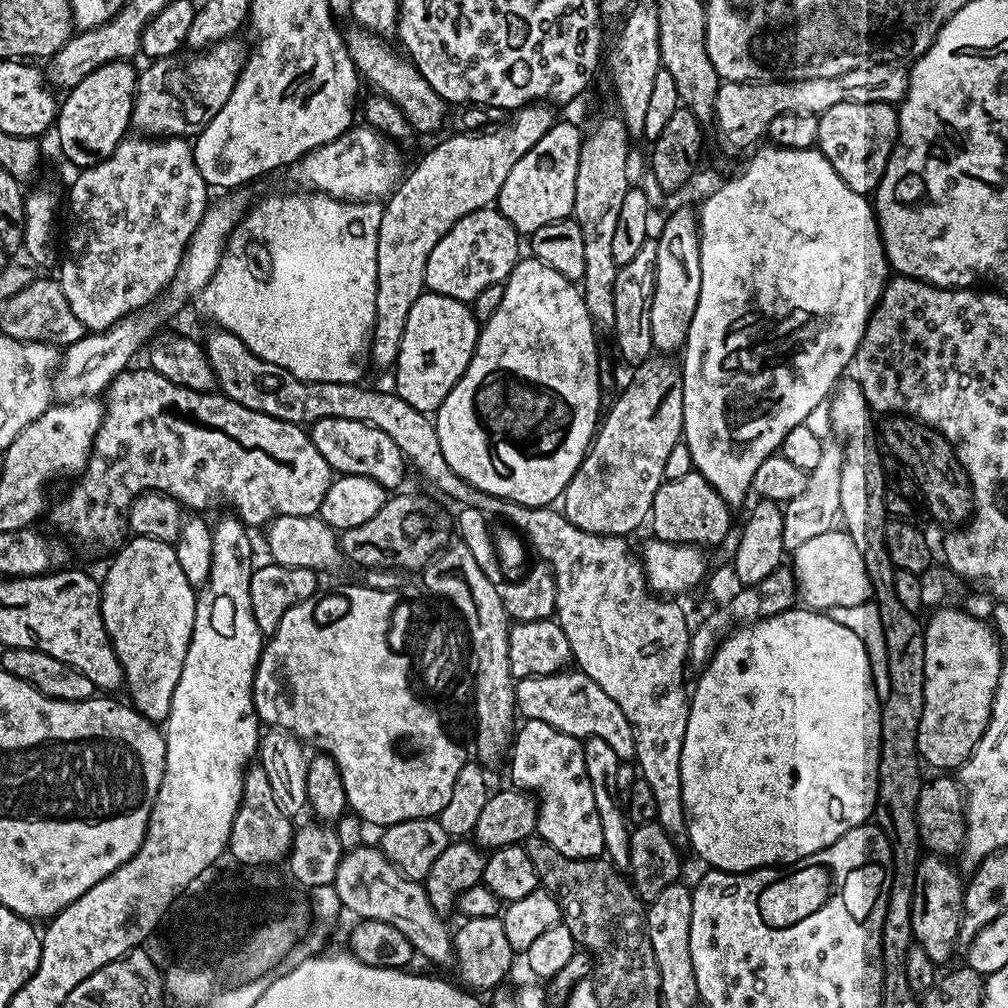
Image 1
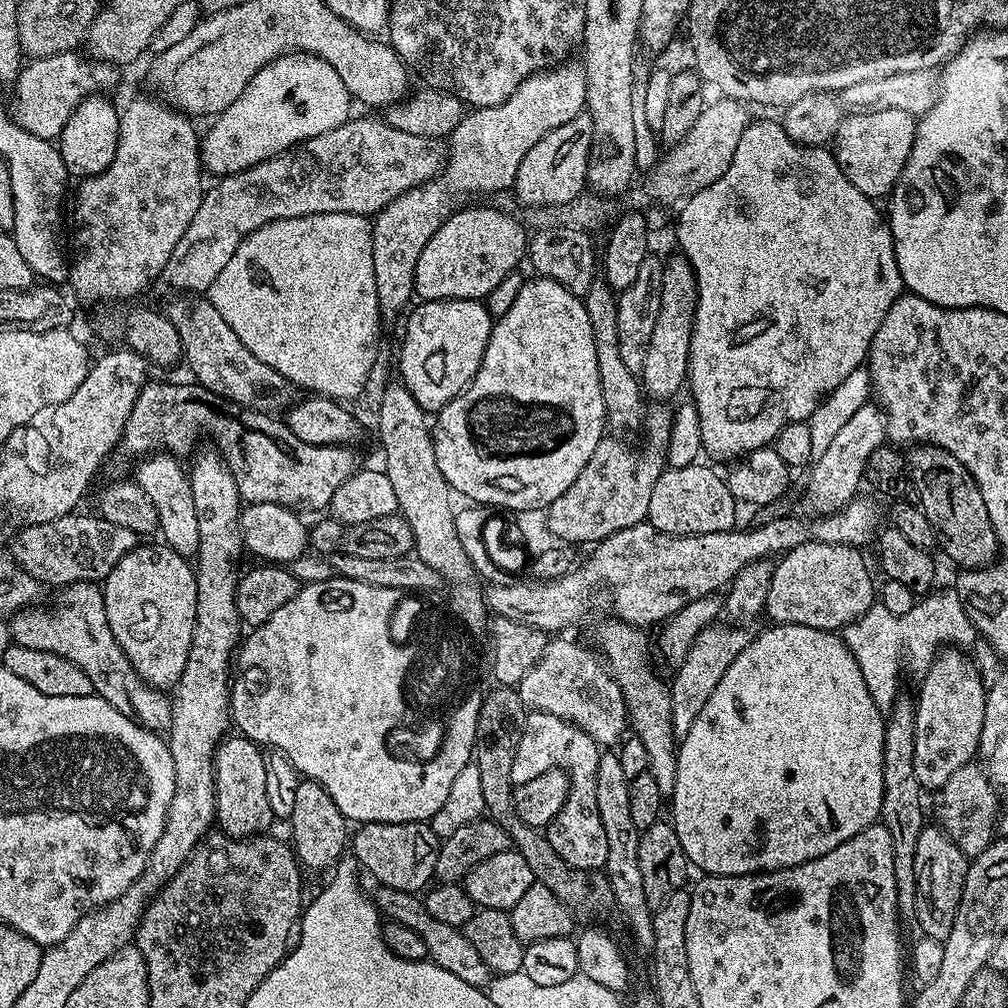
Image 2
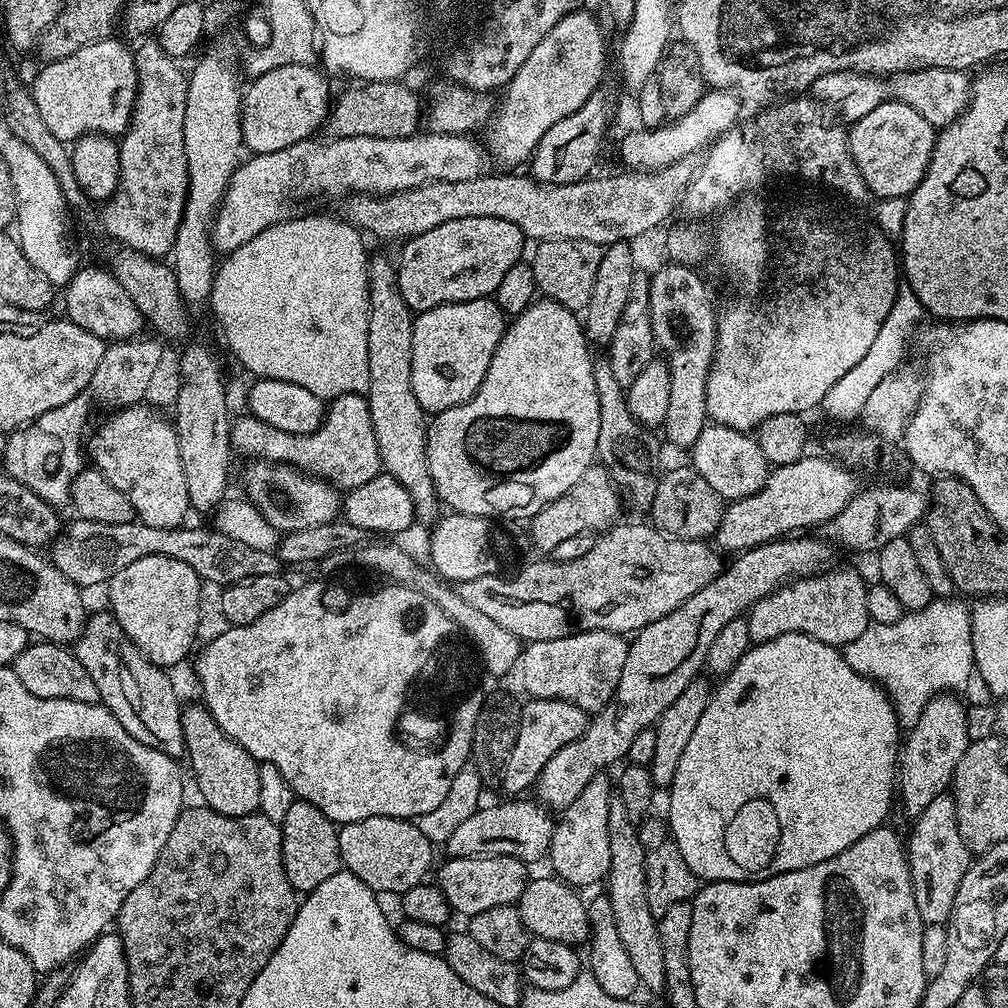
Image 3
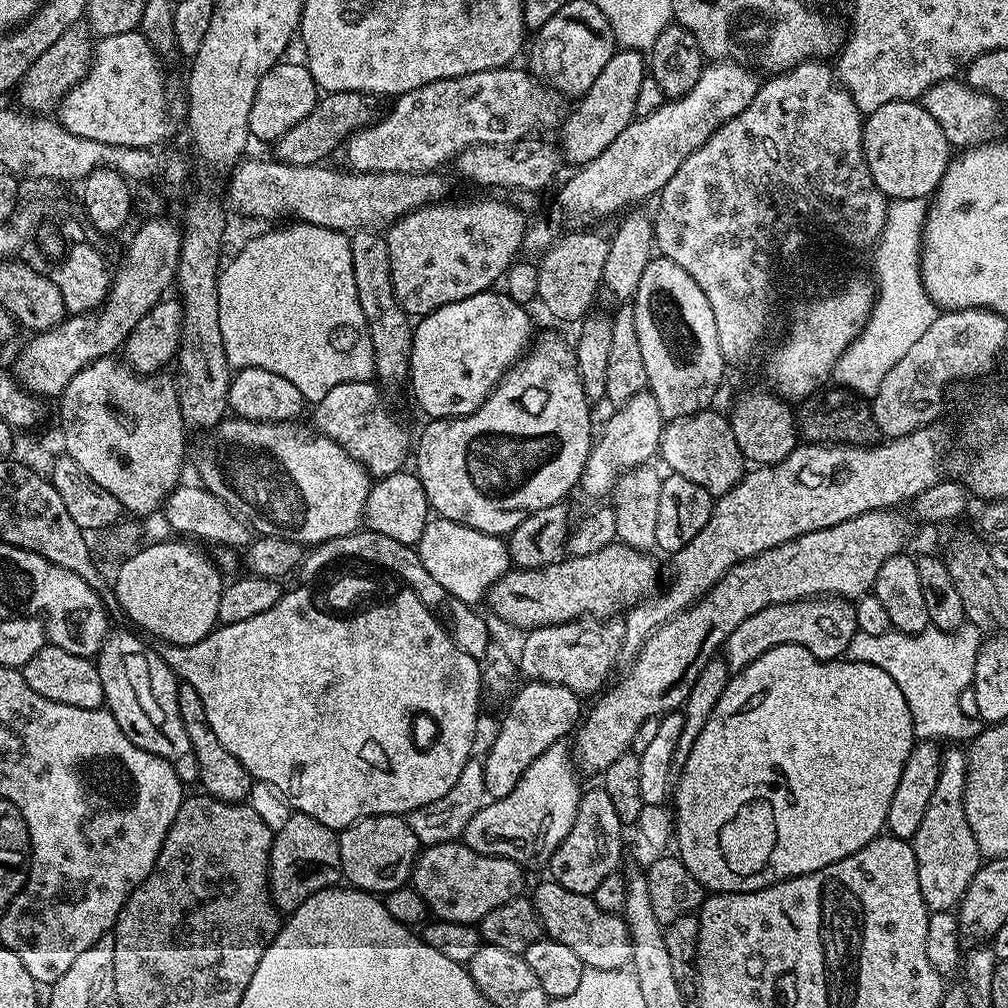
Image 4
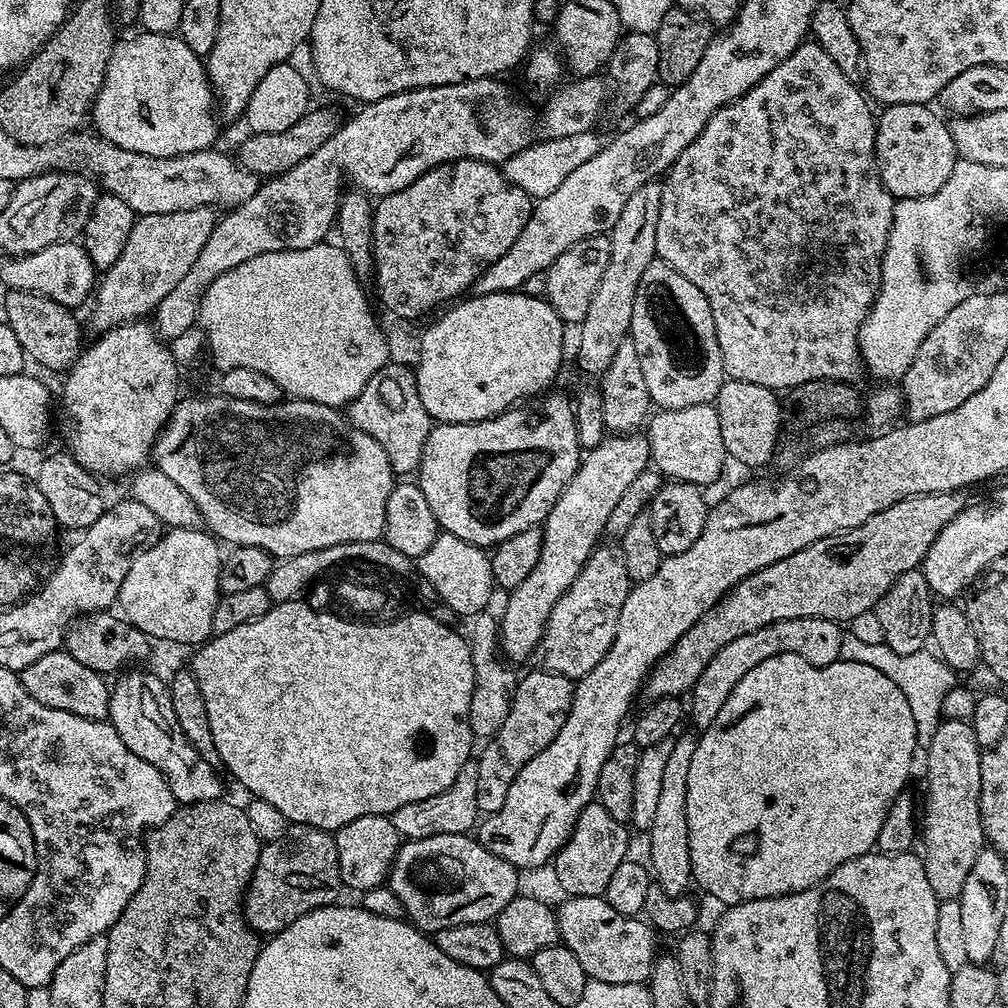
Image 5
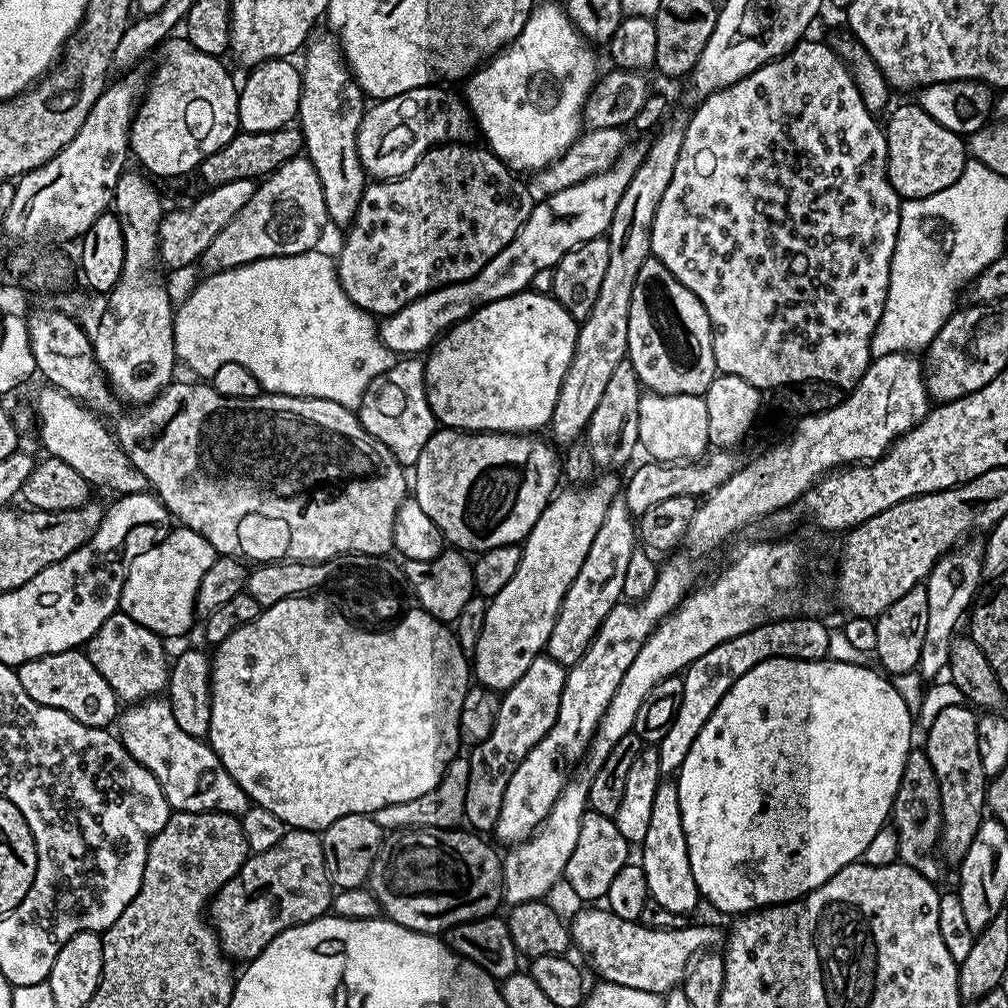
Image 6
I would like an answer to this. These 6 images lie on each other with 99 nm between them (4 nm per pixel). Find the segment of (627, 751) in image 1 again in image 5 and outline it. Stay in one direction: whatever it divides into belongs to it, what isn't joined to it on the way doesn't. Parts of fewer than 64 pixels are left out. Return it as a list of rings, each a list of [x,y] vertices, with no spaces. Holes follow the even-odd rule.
[[[597,547],[575,582],[562,594],[562,598],[558,598],[536,646],[534,661],[537,669],[562,674],[575,682],[590,674],[590,670],[606,658],[606,650],[610,650],[610,642],[614,642],[618,614],[622,610],[622,602],[626,602],[628,597],[630,581],[619,547],[604,547]]]

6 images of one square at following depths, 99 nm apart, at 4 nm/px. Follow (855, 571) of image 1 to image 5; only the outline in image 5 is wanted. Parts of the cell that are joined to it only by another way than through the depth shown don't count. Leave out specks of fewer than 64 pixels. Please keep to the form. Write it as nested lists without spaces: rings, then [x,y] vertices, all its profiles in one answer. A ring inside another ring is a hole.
[[[811,616],[779,620],[750,634],[742,634],[734,638],[734,642],[726,642],[726,646],[722,646],[718,654],[714,654],[710,662],[706,662],[690,693],[693,726],[696,730],[708,728],[710,722],[714,722],[718,710],[722,710],[722,702],[730,698],[734,686],[738,686],[738,682],[742,682],[742,678],[746,678],[746,674],[750,674],[750,670],[758,666],[758,662],[766,662],[766,658],[774,658],[778,654],[798,654],[806,658],[806,662],[821,668],[840,659],[840,647],[844,638],[845,633],[837,621]]]

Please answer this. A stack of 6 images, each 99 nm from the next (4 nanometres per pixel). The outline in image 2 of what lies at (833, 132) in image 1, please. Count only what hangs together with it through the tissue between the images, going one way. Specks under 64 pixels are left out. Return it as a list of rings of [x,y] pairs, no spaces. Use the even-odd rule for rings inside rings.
[[[878,110],[878,114],[852,112],[845,115],[834,137],[834,155],[844,177],[872,200],[887,197],[910,158],[916,137],[916,121],[917,117],[906,114],[906,110]]]

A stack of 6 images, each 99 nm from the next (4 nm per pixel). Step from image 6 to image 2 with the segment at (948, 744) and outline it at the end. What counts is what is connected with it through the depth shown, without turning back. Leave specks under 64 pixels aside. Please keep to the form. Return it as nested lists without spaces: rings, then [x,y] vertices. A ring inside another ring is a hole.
[[[926,826],[918,834],[918,850],[914,858],[916,867],[916,924],[919,931],[935,940],[945,940],[954,930],[954,918],[958,914],[958,902],[962,898],[962,886],[966,882],[969,857],[939,827]]]

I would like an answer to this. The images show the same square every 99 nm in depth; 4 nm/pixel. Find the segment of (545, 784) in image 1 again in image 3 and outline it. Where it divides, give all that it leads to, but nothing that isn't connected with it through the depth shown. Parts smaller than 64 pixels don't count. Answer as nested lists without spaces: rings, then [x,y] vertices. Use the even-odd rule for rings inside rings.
[[[531,698],[521,703],[521,721],[518,725],[518,738],[515,739],[514,750],[507,759],[503,772],[500,773],[499,783],[508,794],[520,794],[523,788],[531,789],[540,778],[541,770],[570,742],[579,738],[590,723],[589,713],[582,711],[565,700],[552,698]],[[607,775],[596,776],[570,802],[570,806],[559,813],[552,830],[552,846],[550,849],[551,871],[564,883],[577,890],[585,890],[607,877],[610,870],[610,845],[607,822],[610,815],[610,804],[614,797],[614,784],[607,780]]]

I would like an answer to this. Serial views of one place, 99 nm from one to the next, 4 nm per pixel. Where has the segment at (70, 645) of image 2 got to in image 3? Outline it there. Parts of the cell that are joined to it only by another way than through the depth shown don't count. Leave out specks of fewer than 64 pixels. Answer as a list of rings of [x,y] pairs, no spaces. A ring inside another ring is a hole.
[[[103,611],[96,612],[93,616],[91,613],[87,617],[84,634],[74,645],[78,662],[82,662],[82,666],[86,666],[90,678],[94,678],[94,686],[98,686],[98,694],[104,707],[112,711],[114,718],[118,718],[118,722],[122,722],[126,734],[130,734],[130,738],[138,738],[138,742],[167,756],[183,757],[186,749],[182,734],[182,718],[180,717],[182,700],[176,697],[176,688],[172,685],[171,678],[168,677],[171,675],[154,662],[150,662],[146,658],[146,654],[142,654],[142,650],[138,650],[138,646],[134,646],[134,642],[126,634],[126,630],[122,630],[122,626],[118,626],[116,617],[112,615],[111,611]]]

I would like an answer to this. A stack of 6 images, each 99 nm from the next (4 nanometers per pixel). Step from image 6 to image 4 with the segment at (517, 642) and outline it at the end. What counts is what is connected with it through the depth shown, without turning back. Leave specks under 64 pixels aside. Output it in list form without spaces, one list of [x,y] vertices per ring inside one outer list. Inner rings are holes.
[[[647,390],[639,392],[634,398],[619,405],[615,411],[605,422],[604,429],[601,432],[599,429],[580,476],[579,491],[584,491],[588,496],[607,497],[623,472],[647,465],[651,461],[648,459],[655,457],[660,451],[660,439],[666,421],[654,393]]]

